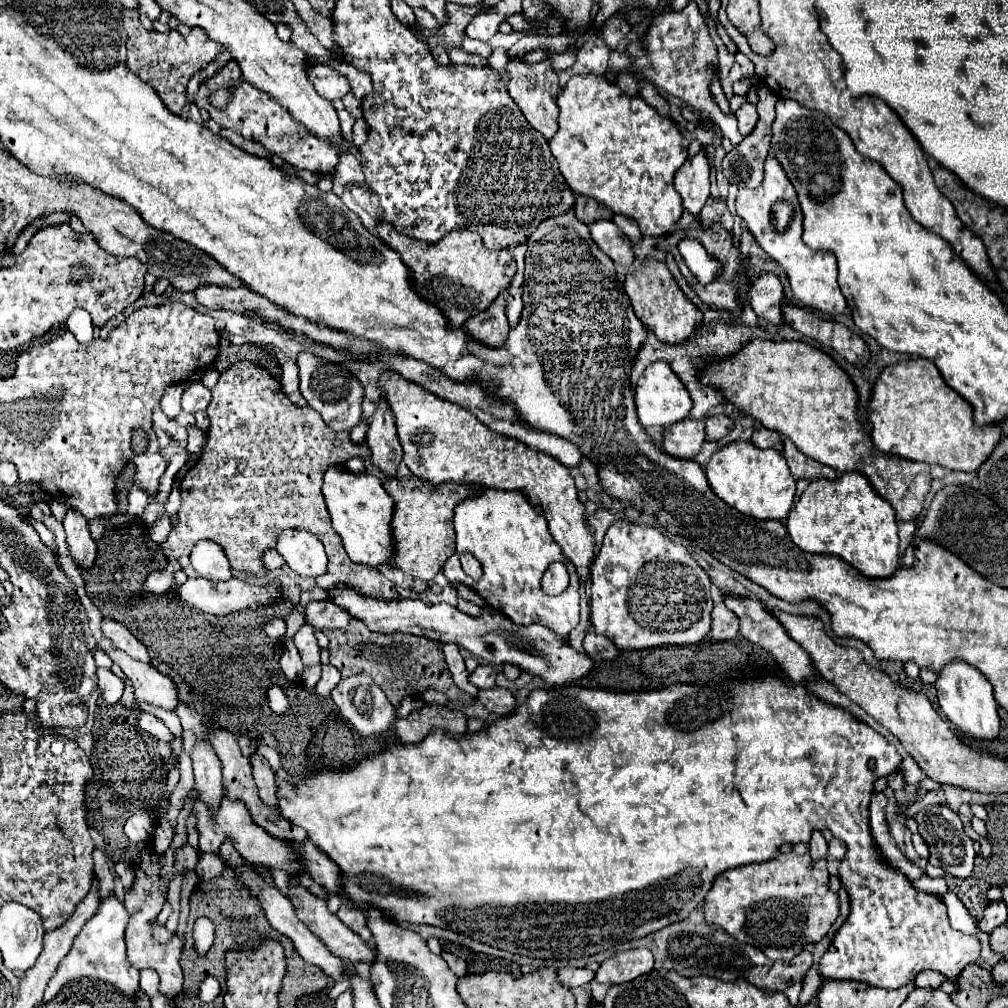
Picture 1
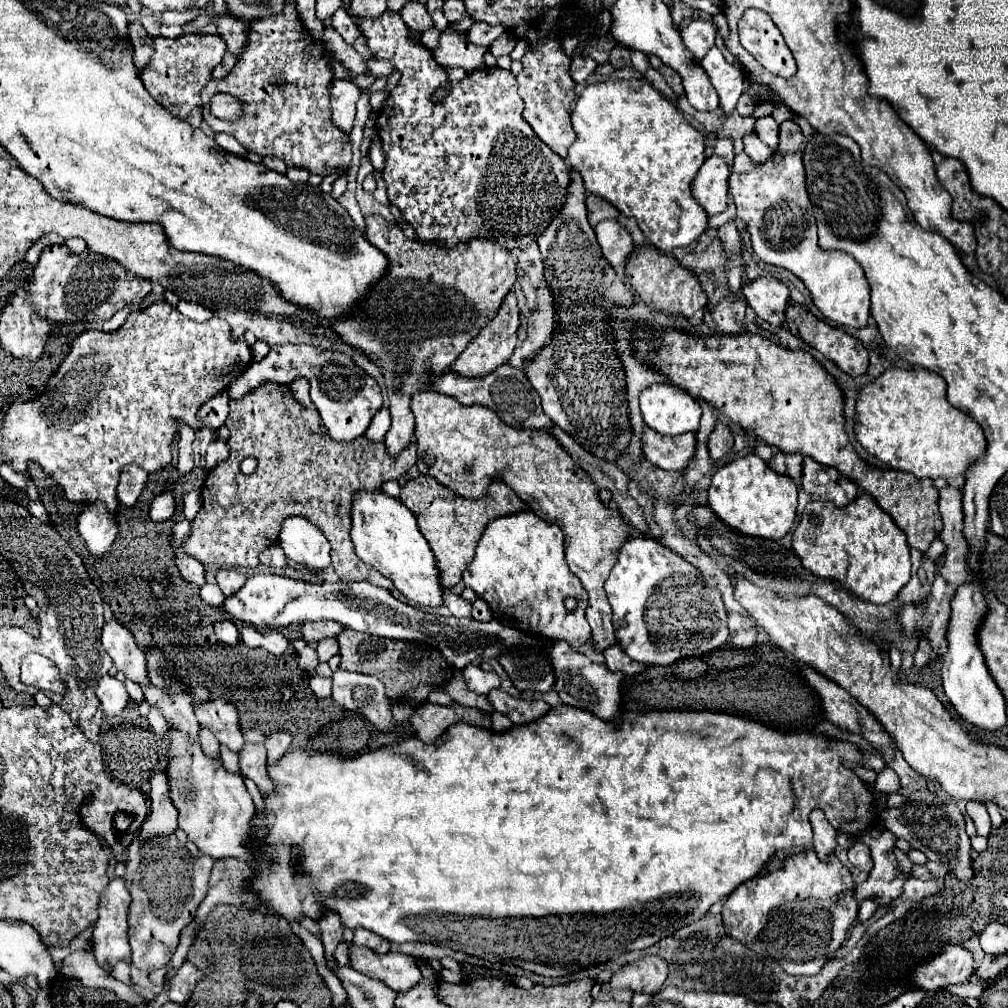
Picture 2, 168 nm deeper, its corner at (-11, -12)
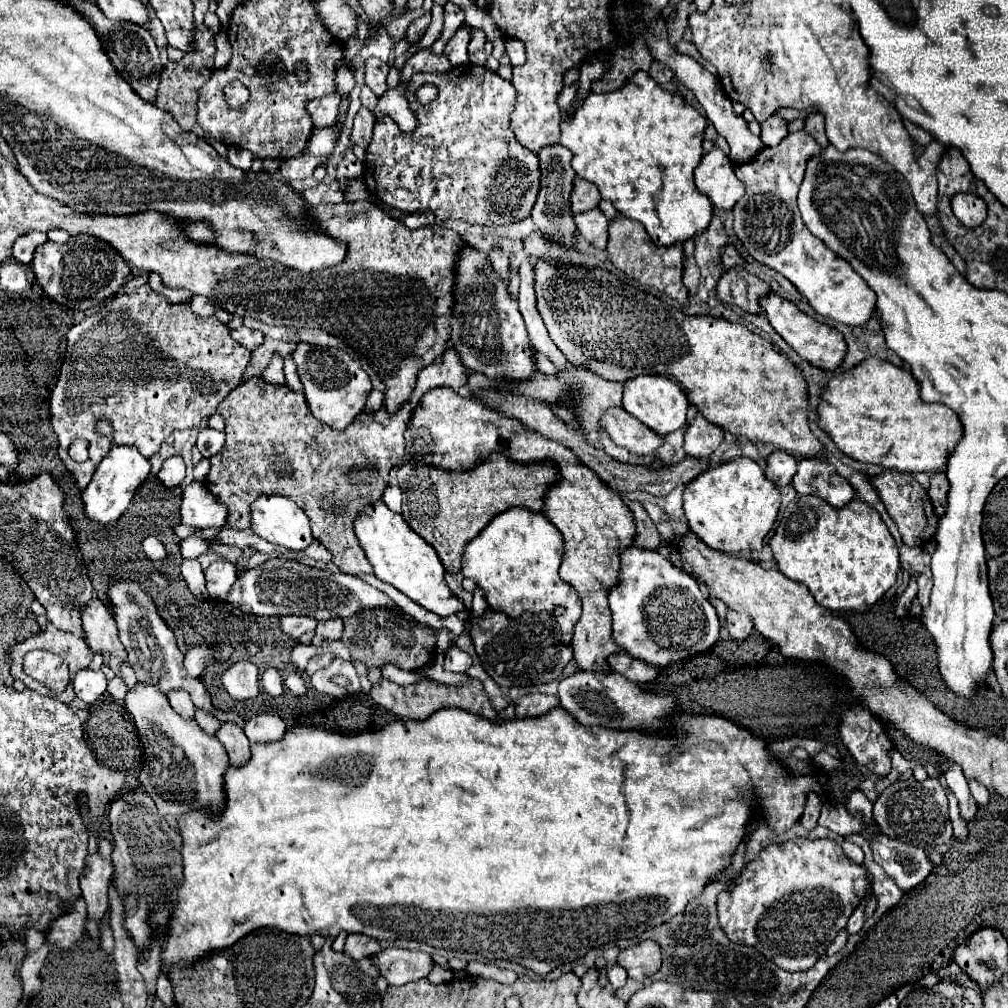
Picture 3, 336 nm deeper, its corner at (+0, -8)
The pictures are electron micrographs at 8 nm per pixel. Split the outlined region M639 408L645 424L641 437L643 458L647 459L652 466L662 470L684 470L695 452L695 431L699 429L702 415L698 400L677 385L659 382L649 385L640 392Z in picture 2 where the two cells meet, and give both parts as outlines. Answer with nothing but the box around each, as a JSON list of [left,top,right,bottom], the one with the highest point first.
[[639,382,702,436],[642,426,696,471]]

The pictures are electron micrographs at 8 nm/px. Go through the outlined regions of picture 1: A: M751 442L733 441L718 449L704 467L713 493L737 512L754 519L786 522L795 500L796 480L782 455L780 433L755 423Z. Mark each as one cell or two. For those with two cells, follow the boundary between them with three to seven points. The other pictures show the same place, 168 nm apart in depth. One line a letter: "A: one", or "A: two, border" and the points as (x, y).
A: two, border (749, 442), (758, 448), (774, 448), (781, 453)

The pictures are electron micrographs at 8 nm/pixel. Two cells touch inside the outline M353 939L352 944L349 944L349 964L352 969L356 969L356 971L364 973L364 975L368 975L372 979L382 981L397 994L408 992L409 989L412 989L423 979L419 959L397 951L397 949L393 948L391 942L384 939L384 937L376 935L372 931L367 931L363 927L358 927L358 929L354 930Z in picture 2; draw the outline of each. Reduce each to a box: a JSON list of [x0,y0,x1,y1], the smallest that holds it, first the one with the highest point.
[[353,927,393,954],[349,942,423,994]]

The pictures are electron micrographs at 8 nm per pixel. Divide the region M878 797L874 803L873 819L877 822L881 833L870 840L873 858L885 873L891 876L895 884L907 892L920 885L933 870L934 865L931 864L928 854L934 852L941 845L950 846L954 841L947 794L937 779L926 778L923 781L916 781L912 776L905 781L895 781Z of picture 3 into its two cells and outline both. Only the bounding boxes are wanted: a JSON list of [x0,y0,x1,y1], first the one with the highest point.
[[873,776,954,854],[870,833,933,892]]

